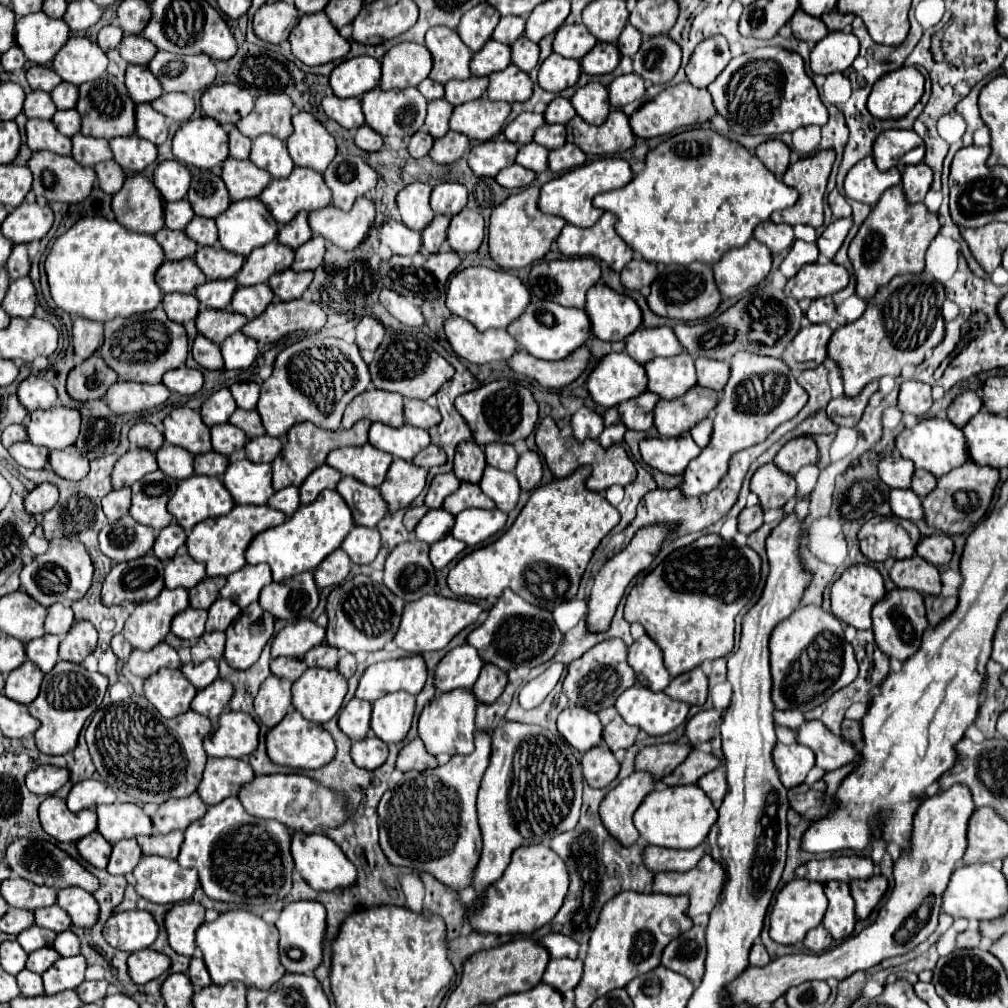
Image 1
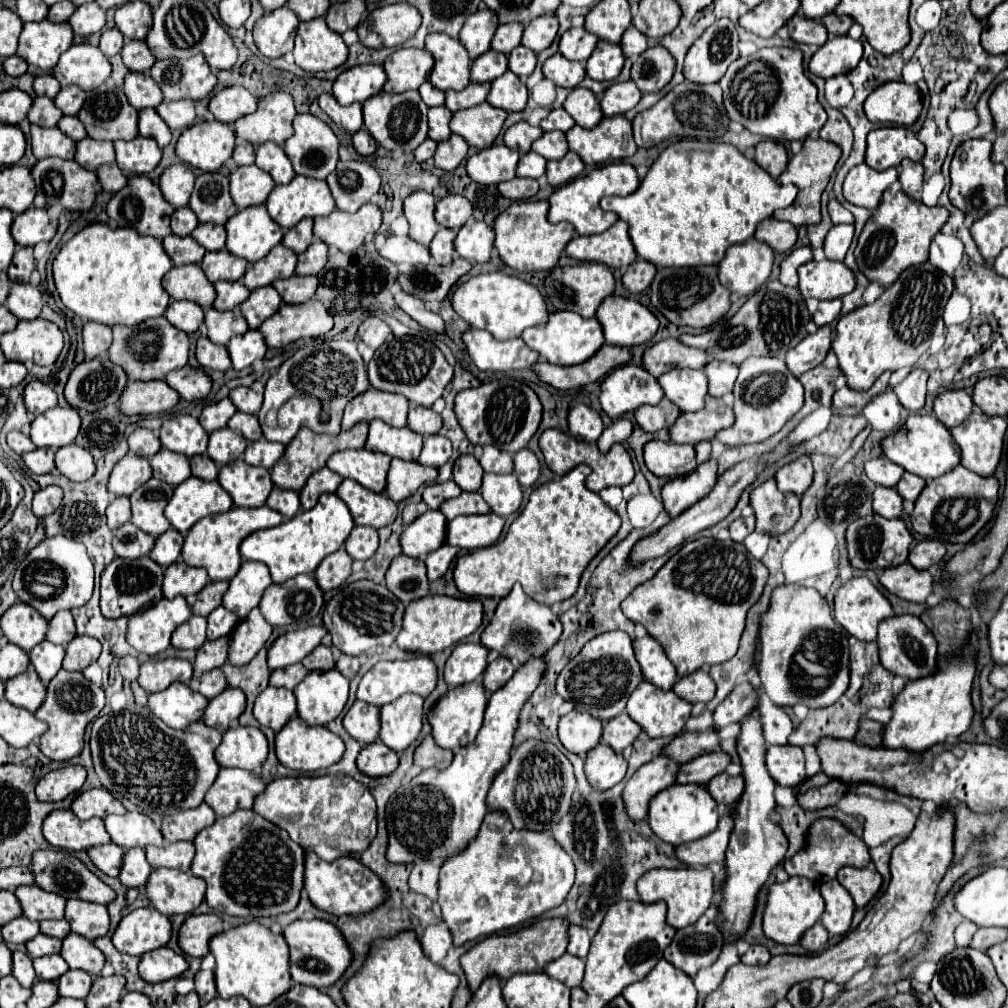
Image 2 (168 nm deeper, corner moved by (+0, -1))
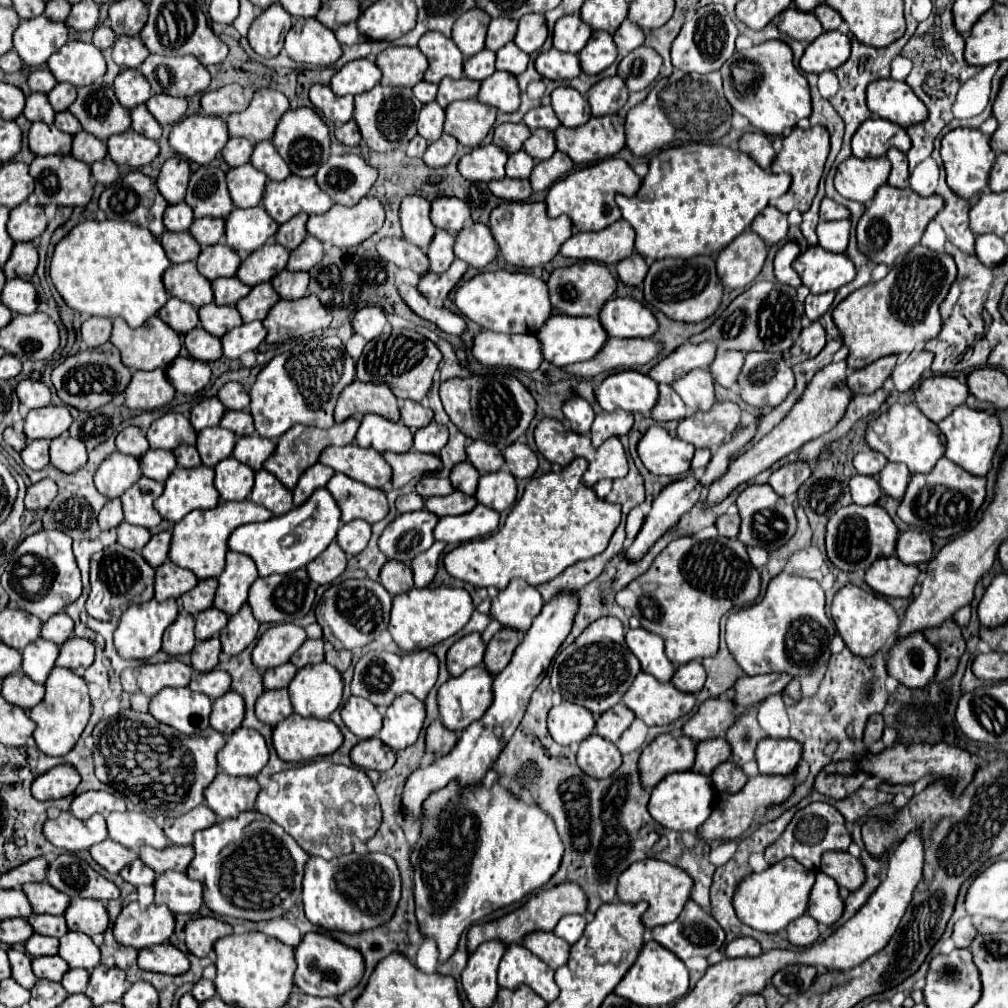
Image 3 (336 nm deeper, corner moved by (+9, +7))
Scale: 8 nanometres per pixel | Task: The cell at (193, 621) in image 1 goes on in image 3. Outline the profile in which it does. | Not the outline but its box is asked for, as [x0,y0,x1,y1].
[163,613,195,655]

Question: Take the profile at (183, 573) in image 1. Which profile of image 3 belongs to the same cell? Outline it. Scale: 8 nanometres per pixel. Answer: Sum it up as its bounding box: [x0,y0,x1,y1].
[155,559,197,601]

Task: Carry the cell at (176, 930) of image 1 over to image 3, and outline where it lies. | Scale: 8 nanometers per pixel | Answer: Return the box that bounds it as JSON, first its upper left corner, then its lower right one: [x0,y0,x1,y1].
[185,917,233,957]

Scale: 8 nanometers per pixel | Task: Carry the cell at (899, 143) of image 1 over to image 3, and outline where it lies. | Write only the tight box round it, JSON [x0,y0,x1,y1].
[851,117,911,159]

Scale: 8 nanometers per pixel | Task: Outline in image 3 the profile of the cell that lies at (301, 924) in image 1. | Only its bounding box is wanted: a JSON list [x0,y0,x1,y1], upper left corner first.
[293,933,365,997]

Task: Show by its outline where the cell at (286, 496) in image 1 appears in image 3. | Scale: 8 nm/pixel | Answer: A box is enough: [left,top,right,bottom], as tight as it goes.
[251,469,293,515]

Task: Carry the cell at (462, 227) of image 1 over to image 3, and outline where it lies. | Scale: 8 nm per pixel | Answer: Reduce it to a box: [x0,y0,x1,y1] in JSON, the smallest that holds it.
[455,223,497,269]

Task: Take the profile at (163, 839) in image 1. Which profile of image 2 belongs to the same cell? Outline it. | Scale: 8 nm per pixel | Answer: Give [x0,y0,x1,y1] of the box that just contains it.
[146,843,194,871]

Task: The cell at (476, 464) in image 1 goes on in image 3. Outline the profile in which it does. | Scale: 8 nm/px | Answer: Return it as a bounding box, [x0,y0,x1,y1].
[451,461,479,495]

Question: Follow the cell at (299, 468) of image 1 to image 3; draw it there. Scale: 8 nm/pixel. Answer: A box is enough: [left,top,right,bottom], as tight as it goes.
[263,417,359,489]

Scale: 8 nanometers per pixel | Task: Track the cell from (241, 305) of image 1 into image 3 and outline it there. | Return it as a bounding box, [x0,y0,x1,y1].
[237,281,281,323]

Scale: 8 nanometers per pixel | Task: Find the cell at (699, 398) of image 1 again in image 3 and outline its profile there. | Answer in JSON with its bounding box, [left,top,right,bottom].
[677,401,741,451]

